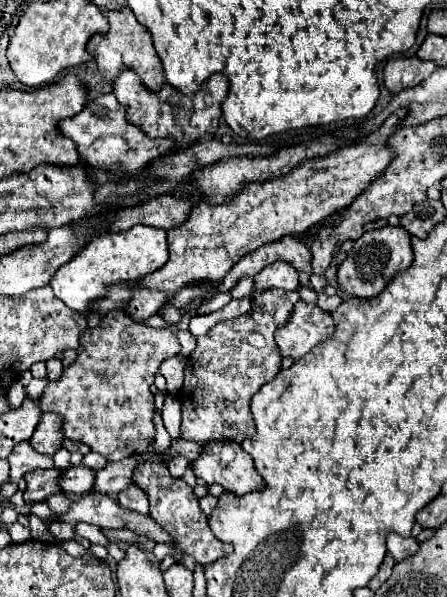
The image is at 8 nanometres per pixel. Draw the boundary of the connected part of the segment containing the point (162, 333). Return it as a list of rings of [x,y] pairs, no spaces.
[[[113,310],[101,318],[99,326],[87,328],[81,334],[81,346],[83,350],[79,352],[75,364],[63,368],[63,376],[55,382],[49,382],[41,394],[43,412],[55,412],[63,416],[65,438],[89,444],[91,450],[103,454],[109,462],[123,460],[135,452],[145,452],[155,438],[155,426],[151,422],[155,408],[151,384],[159,370],[159,364],[181,350],[175,334],[169,328],[157,330],[145,324],[137,324],[123,310]]]

